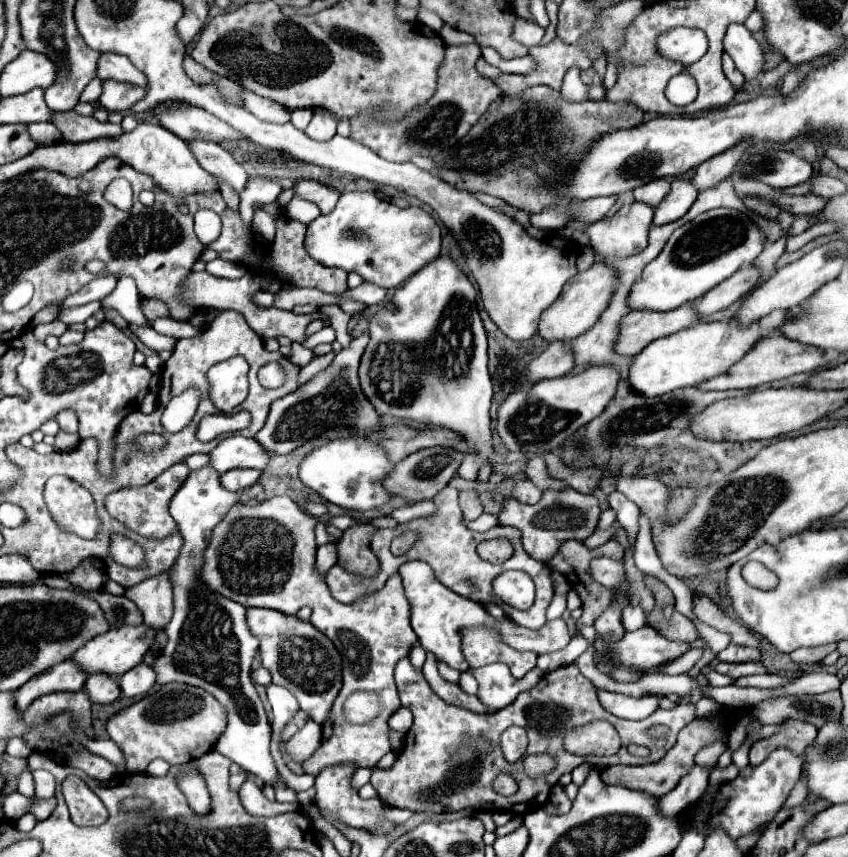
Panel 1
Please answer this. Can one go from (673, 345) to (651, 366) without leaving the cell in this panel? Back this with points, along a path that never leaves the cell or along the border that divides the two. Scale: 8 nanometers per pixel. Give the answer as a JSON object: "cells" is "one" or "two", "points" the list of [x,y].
{"cells":"one","points":[[659,353]]}

